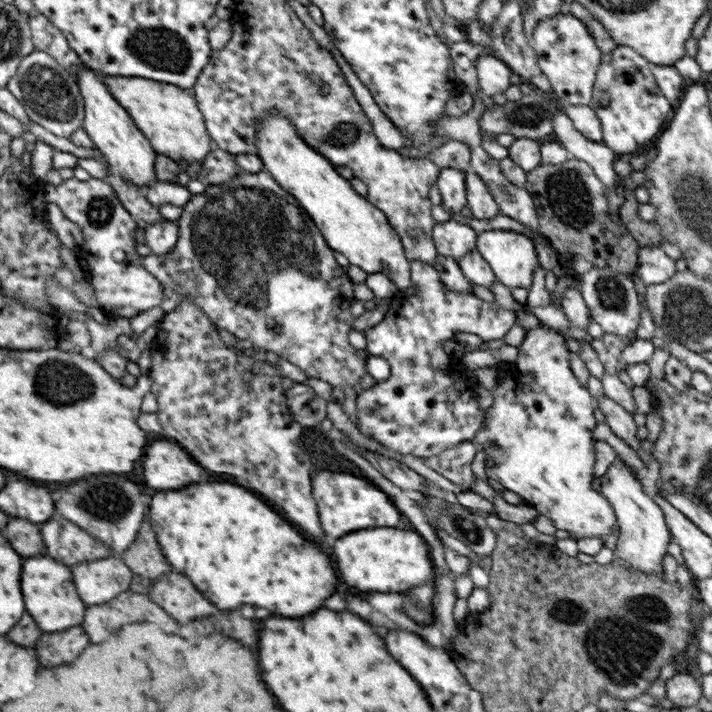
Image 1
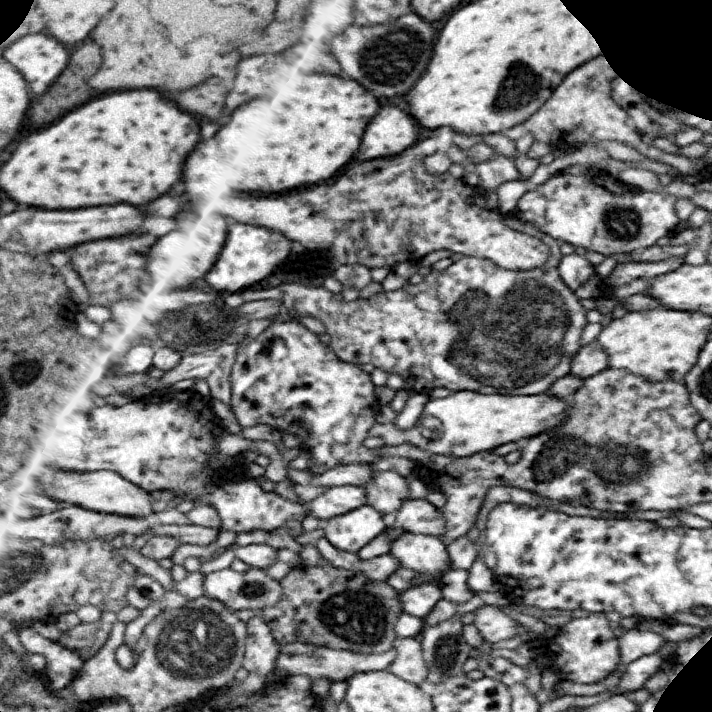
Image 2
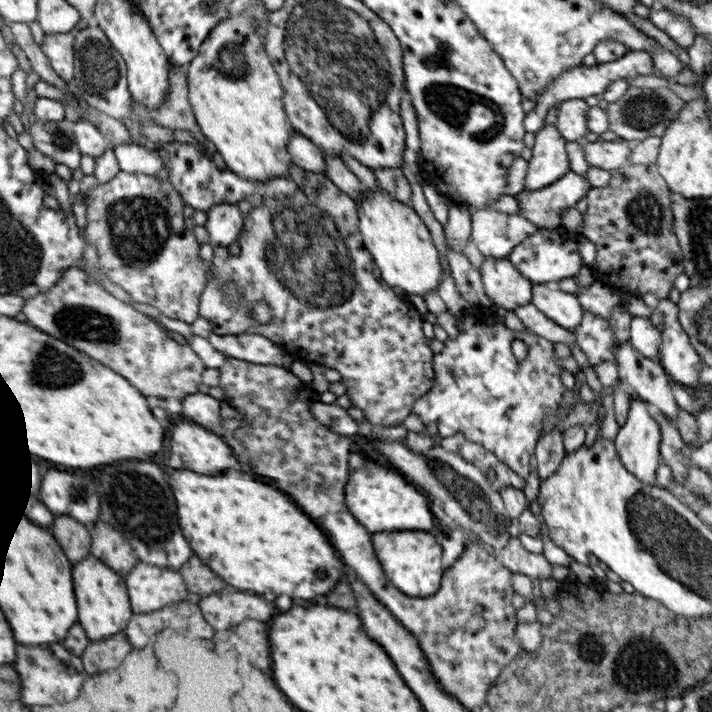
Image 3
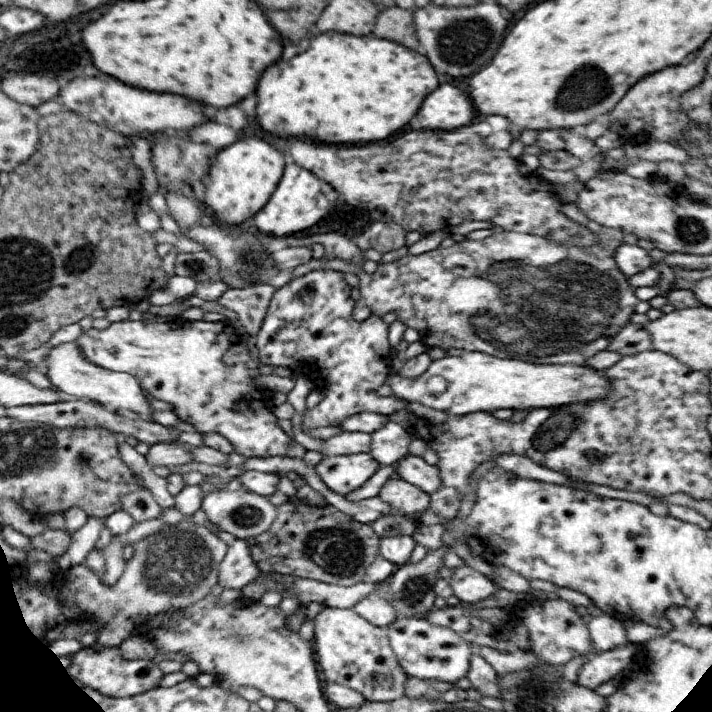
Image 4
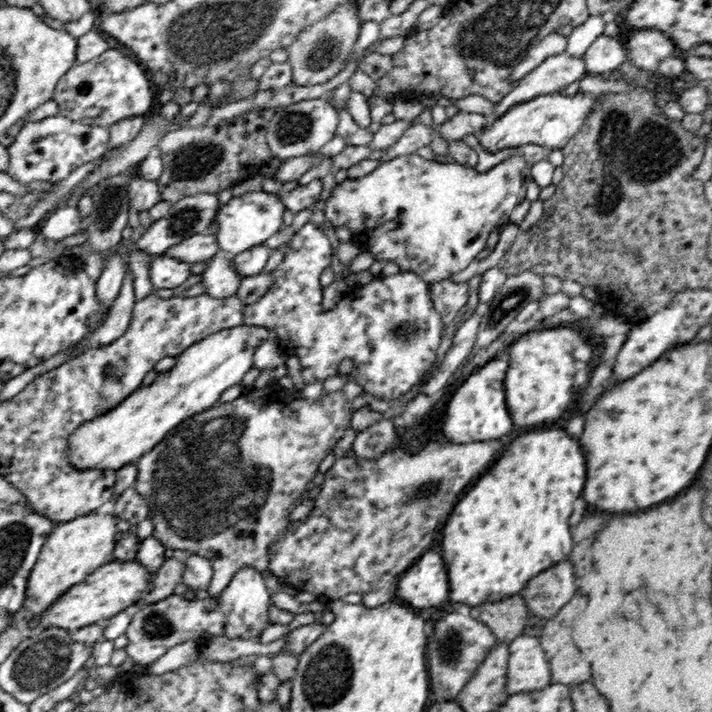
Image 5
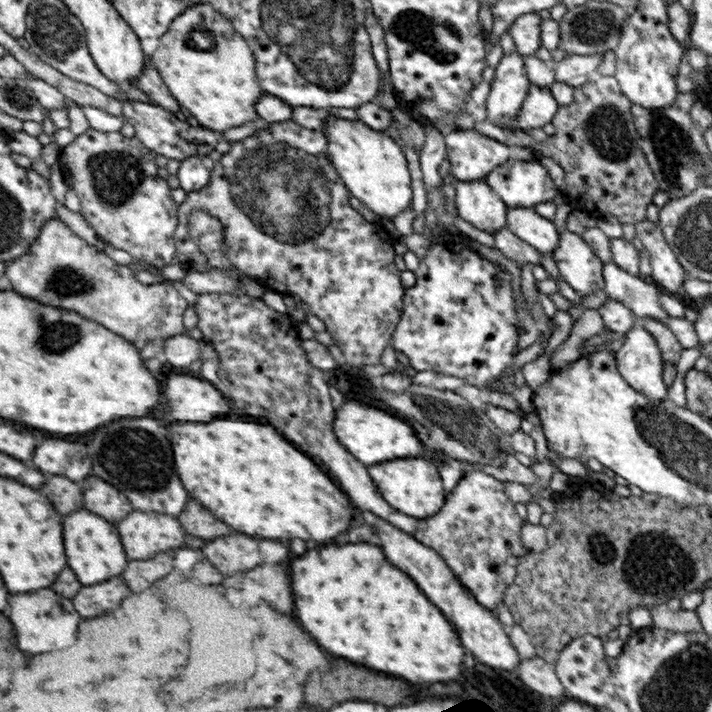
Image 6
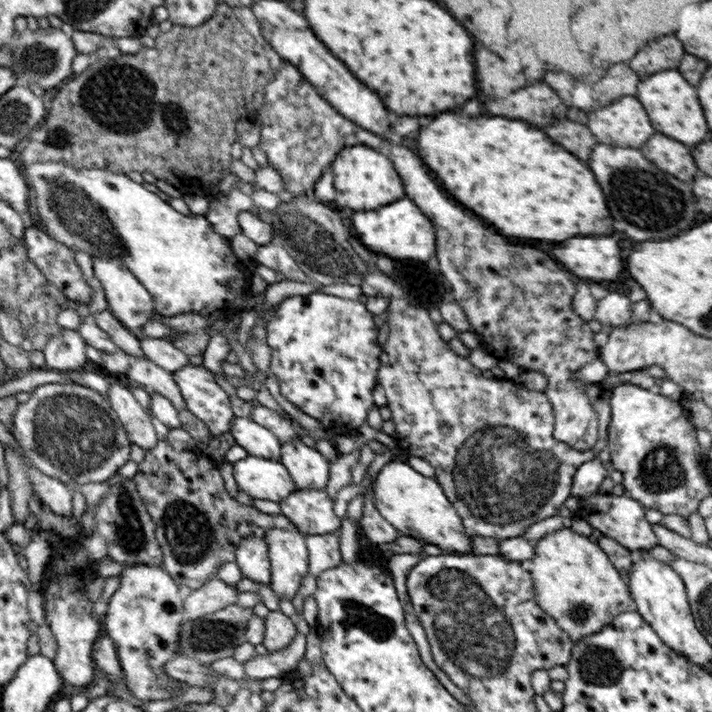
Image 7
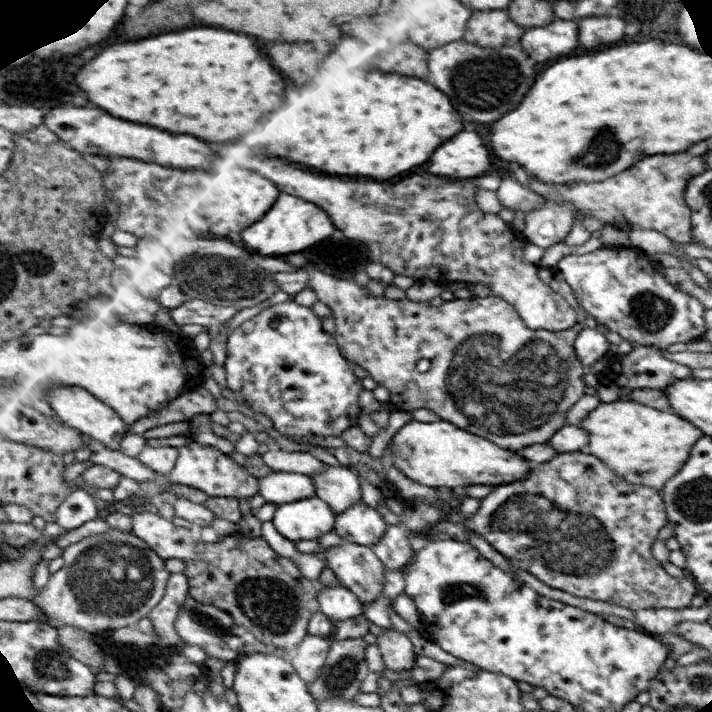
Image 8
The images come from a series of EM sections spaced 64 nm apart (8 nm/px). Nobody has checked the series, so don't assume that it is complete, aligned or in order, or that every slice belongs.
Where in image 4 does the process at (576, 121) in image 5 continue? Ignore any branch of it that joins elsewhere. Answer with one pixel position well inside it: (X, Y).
(71, 374)

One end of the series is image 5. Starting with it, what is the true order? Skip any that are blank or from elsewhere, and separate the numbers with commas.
5, 1, 4, 2, 8, 7, 6, 3

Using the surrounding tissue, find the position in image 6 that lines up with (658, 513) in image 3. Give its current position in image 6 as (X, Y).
(662, 418)

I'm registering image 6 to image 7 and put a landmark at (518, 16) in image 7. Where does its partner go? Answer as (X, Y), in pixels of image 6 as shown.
(246, 639)

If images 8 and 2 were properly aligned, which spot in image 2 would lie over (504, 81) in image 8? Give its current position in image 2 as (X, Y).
(409, 48)

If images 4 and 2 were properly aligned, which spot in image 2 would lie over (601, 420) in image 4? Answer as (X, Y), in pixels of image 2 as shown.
(589, 445)

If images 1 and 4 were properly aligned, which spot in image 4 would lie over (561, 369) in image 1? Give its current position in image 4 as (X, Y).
(236, 435)

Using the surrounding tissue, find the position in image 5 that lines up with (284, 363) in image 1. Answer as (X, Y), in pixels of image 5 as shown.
(330, 460)

